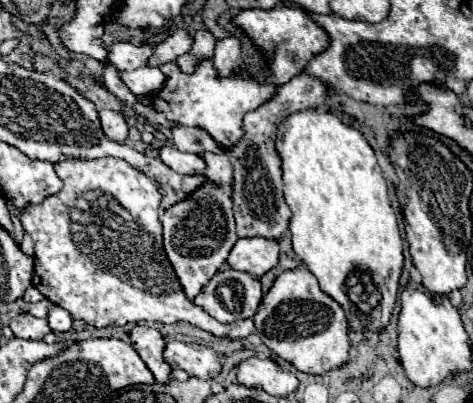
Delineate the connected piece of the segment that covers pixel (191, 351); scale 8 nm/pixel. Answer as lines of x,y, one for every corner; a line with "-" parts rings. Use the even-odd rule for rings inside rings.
167,341
163,357
171,367
183,369
199,379
213,379
221,373
223,367
219,355
211,347
199,343

